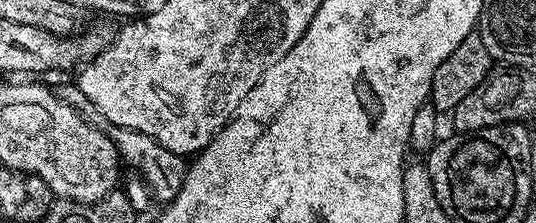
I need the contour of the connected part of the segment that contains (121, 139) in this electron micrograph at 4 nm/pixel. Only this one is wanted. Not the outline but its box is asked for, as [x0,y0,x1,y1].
[57,85,189,204]

